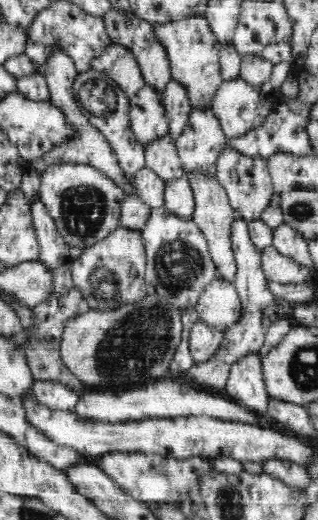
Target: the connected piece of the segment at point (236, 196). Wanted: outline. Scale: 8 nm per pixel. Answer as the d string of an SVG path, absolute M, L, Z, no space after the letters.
M226 147L216 161L216 175L218 184L226 192L226 196L234 212L247 225L252 221L260 220L262 213L265 213L265 210L269 207L275 195L267 160L264 158L248 157Z

